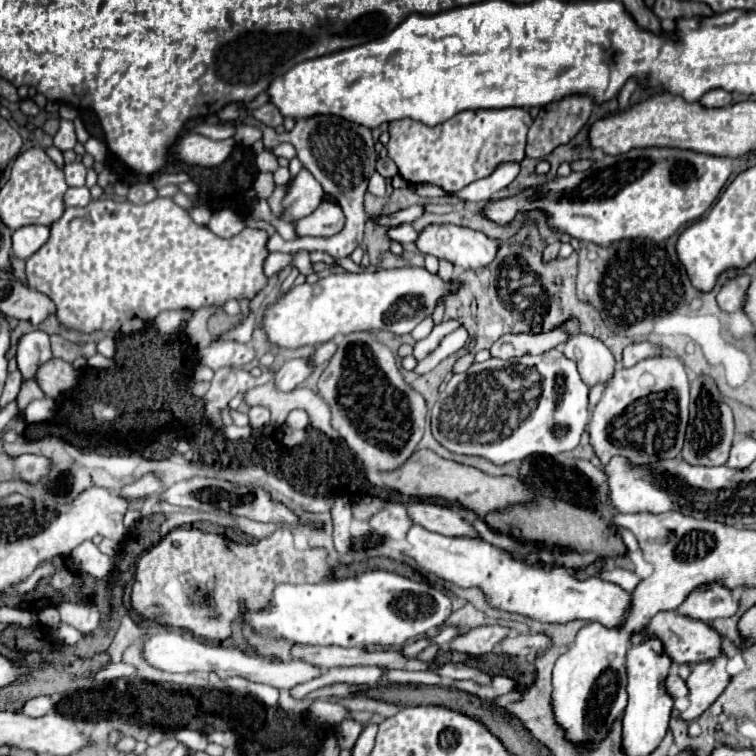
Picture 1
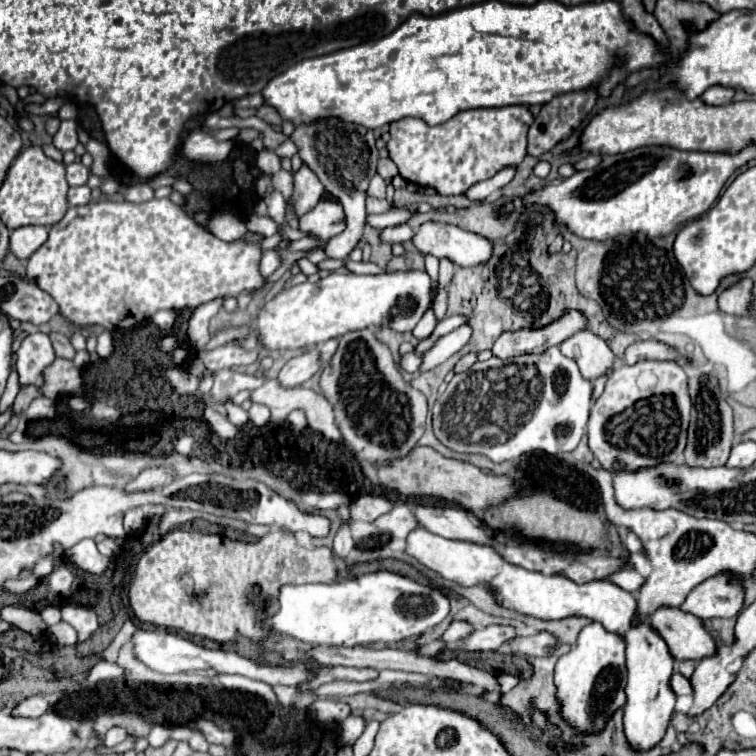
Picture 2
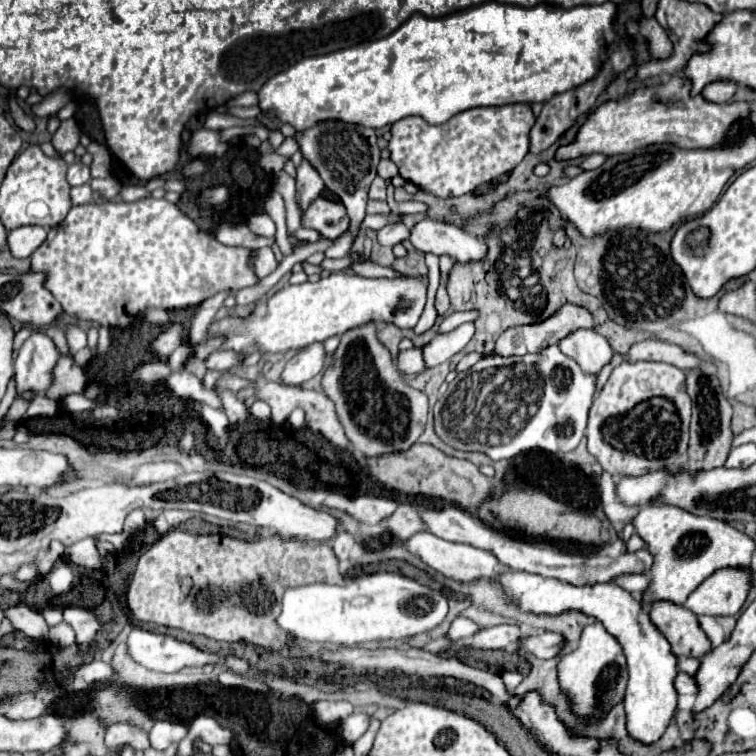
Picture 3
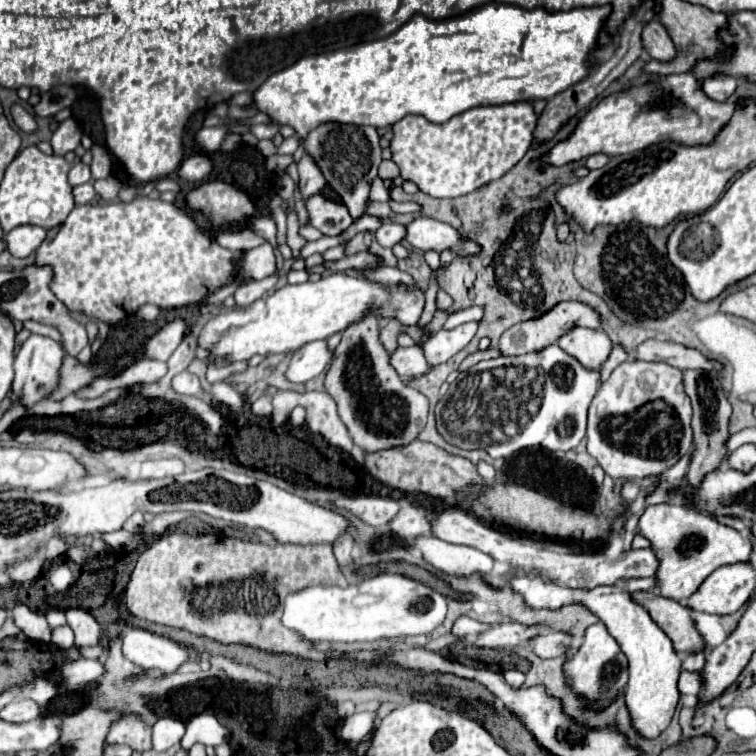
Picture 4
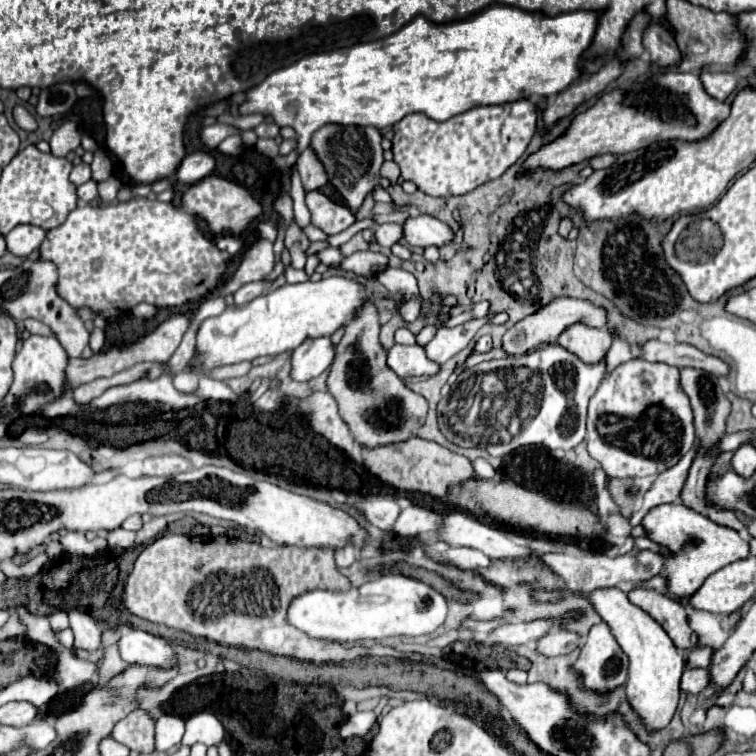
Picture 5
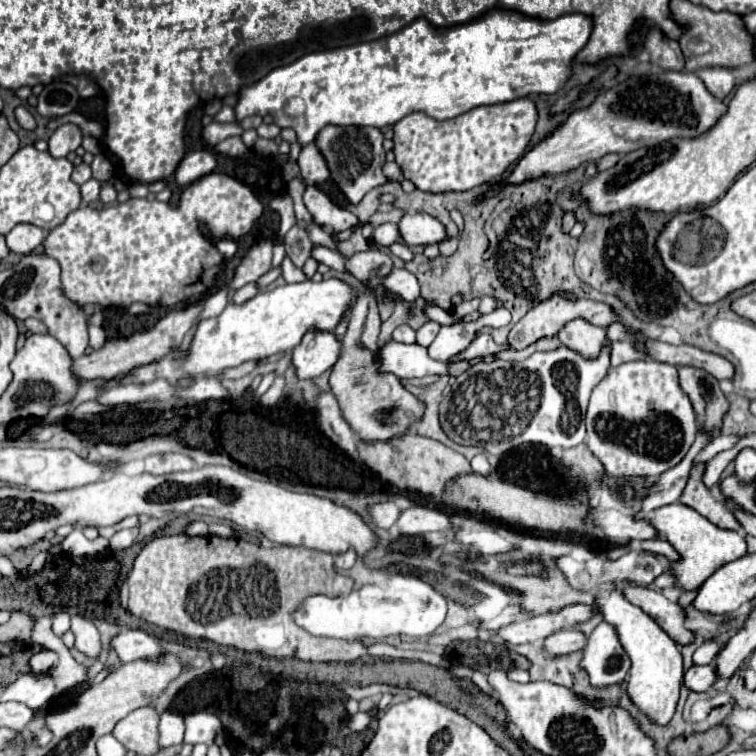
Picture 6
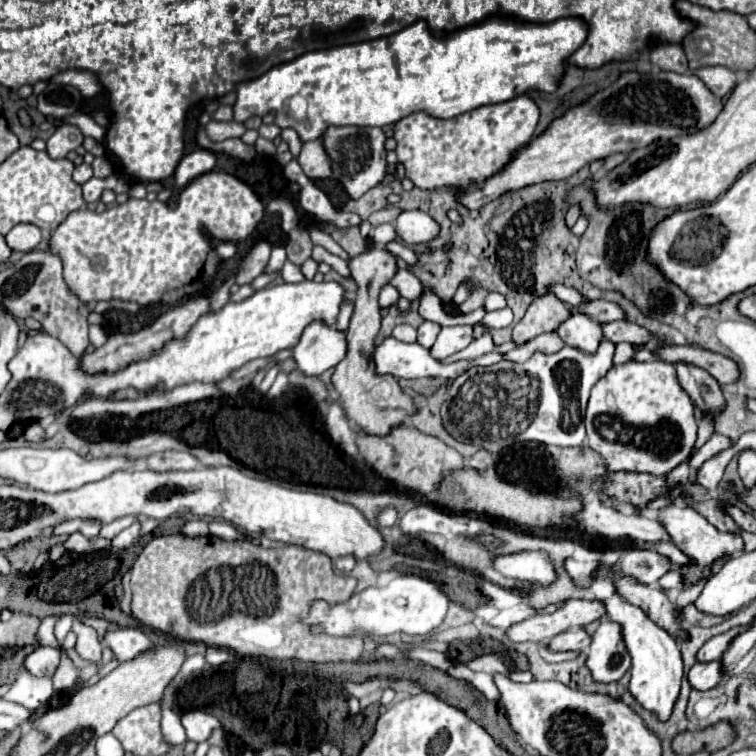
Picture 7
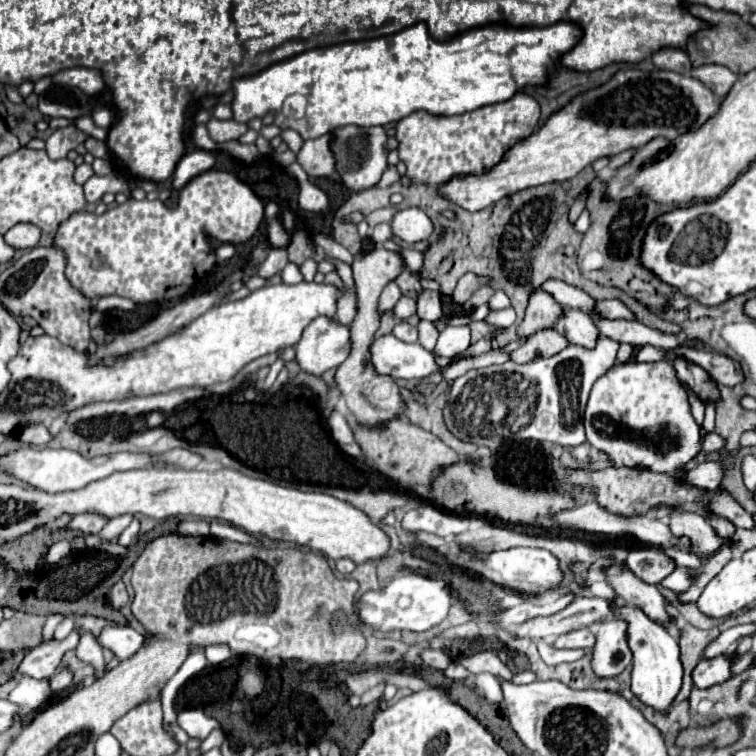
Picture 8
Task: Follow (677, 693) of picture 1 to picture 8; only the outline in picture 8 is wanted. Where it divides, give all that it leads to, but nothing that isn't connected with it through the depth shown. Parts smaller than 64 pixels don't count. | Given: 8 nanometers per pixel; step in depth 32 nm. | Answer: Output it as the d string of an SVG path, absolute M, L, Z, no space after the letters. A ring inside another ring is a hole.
M722 654L712 660L702 660L698 666L692 670L692 684L700 690L710 688L714 684L722 684L732 676L732 662L728 654Z

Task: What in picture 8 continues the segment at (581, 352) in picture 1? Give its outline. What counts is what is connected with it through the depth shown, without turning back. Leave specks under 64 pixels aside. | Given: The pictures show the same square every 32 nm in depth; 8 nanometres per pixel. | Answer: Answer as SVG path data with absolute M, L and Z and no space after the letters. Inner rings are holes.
M564 308L564 316L558 320L556 330L576 346L584 348L594 348L596 346L596 336L600 336L600 330L596 324L592 324L592 318L586 312Z

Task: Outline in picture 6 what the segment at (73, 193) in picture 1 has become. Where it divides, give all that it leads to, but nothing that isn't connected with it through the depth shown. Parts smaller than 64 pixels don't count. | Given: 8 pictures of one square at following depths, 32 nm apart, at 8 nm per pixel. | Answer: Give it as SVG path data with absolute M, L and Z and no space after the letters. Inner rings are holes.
M94 178L88 180L88 182L84 182L80 186L80 194L82 194L82 202L84 204L90 204L90 202L98 200L98 196L100 196L100 182L94 180Z

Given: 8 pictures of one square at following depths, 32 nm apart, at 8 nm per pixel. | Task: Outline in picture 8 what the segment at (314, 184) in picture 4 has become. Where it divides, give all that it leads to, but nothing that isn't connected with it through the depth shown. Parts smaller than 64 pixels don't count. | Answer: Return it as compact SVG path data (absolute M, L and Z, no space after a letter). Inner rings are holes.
M320 136L314 140L306 140L302 150L298 152L298 162L306 170L308 176L330 176L334 172L334 156L328 148L330 136Z

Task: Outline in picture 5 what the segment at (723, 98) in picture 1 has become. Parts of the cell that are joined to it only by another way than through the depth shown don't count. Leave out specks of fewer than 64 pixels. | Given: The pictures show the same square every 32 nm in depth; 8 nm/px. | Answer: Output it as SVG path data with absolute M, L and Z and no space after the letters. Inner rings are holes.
M706 70L700 74L700 80L704 90L720 102L724 102L736 90L736 76L728 70Z

